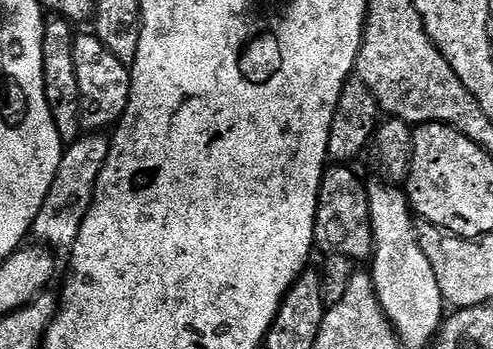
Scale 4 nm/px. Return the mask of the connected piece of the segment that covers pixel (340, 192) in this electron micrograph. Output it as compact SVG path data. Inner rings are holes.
M348 164L327 167L320 181L320 195L316 209L316 245L321 255L341 254L353 263L367 263L372 257L372 225L365 179L360 179Z

